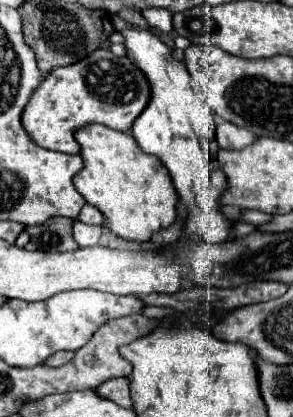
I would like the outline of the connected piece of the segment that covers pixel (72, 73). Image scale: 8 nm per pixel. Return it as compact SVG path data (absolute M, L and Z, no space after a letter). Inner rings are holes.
M98 48L94 54L76 64L58 66L48 72L48 76L32 92L22 112L22 126L38 146L78 154L80 146L74 140L76 128L100 122L108 128L128 132L134 118L144 110L148 98L150 88L144 74L126 60L126 56L118 58L108 48Z

